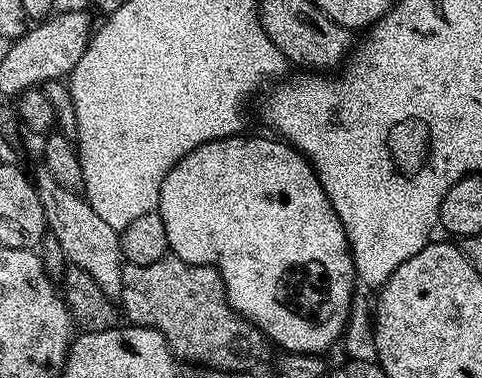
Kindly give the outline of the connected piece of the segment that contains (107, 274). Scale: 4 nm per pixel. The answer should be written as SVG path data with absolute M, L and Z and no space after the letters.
M36 170L36 174L33 174L35 191L45 212L50 237L59 242L63 257L70 265L81 268L81 272L89 272L103 294L112 300L118 299L121 292L121 272L125 265L119 231L109 228L109 224L105 224L105 220L101 220L101 216L93 212L82 193L61 188L61 184L57 184L57 180L53 180L47 170Z

